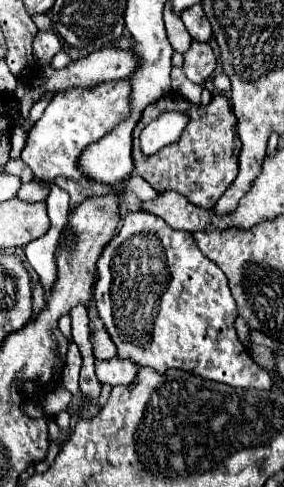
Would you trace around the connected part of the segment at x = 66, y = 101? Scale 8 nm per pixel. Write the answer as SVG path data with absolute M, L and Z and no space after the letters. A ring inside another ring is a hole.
M115 79L111 83L101 83L95 87L81 87L79 91L67 91L67 95L55 95L47 105L43 117L33 125L27 135L27 145L21 153L25 165L33 171L33 181L51 183L57 177L69 177L81 187L93 181L79 169L81 151L99 141L103 135L131 117L131 83L127 79Z

